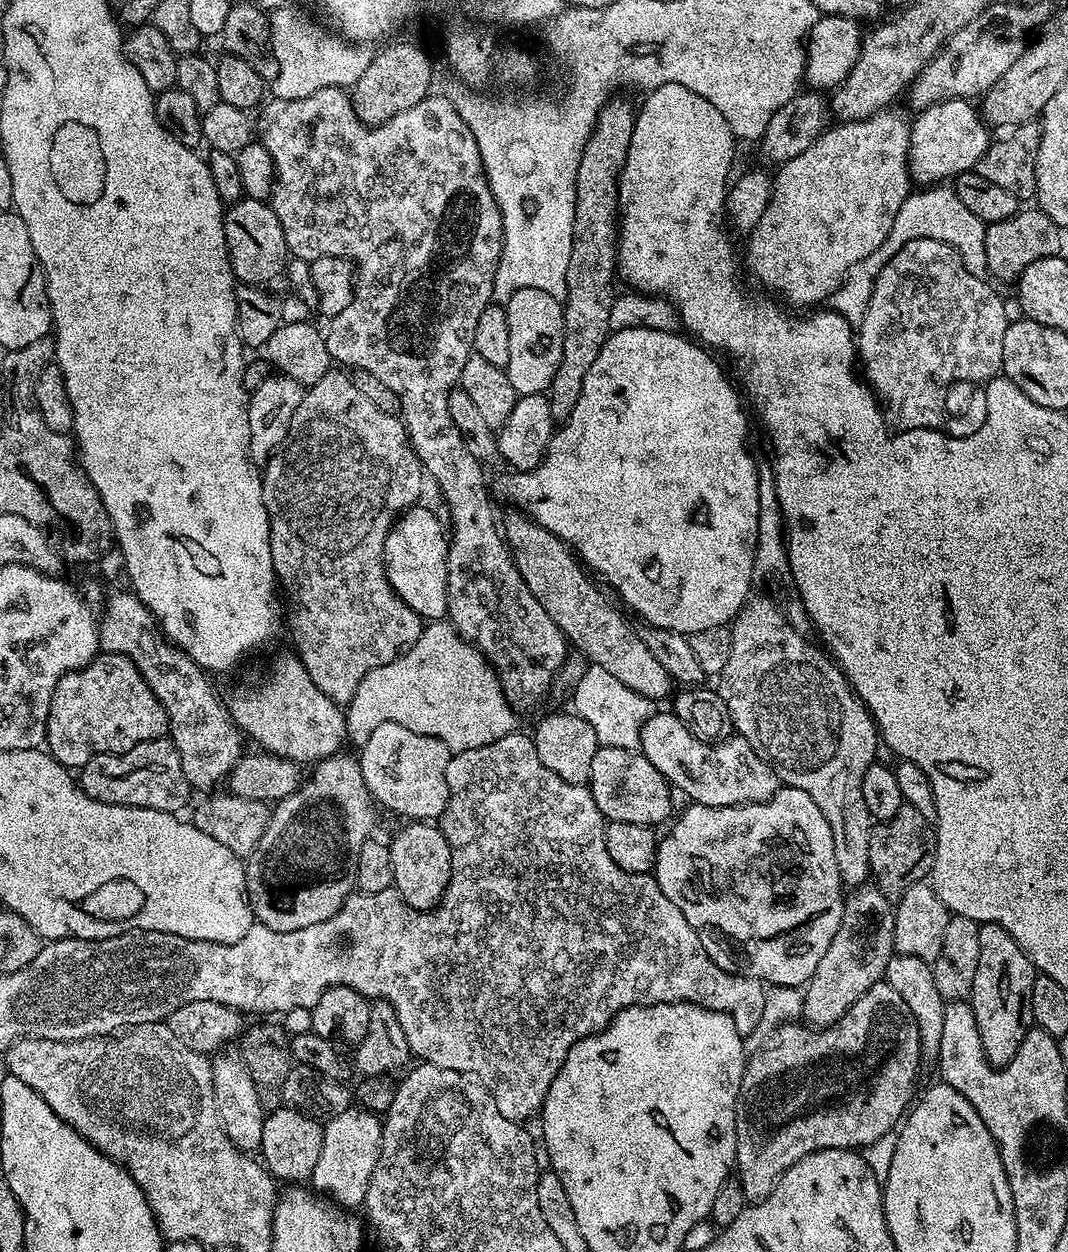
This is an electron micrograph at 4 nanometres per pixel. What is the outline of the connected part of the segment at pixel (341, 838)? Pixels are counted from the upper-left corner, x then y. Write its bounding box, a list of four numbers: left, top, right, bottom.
[244,755,377,932]

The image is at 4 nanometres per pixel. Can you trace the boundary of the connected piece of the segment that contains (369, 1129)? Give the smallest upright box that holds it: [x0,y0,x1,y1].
[311,1110,384,1210]

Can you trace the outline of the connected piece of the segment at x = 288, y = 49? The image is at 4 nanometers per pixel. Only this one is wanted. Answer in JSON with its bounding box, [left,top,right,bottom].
[268,6,372,100]

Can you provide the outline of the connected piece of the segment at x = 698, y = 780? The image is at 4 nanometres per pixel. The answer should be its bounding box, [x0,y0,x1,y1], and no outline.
[639,710,782,808]

